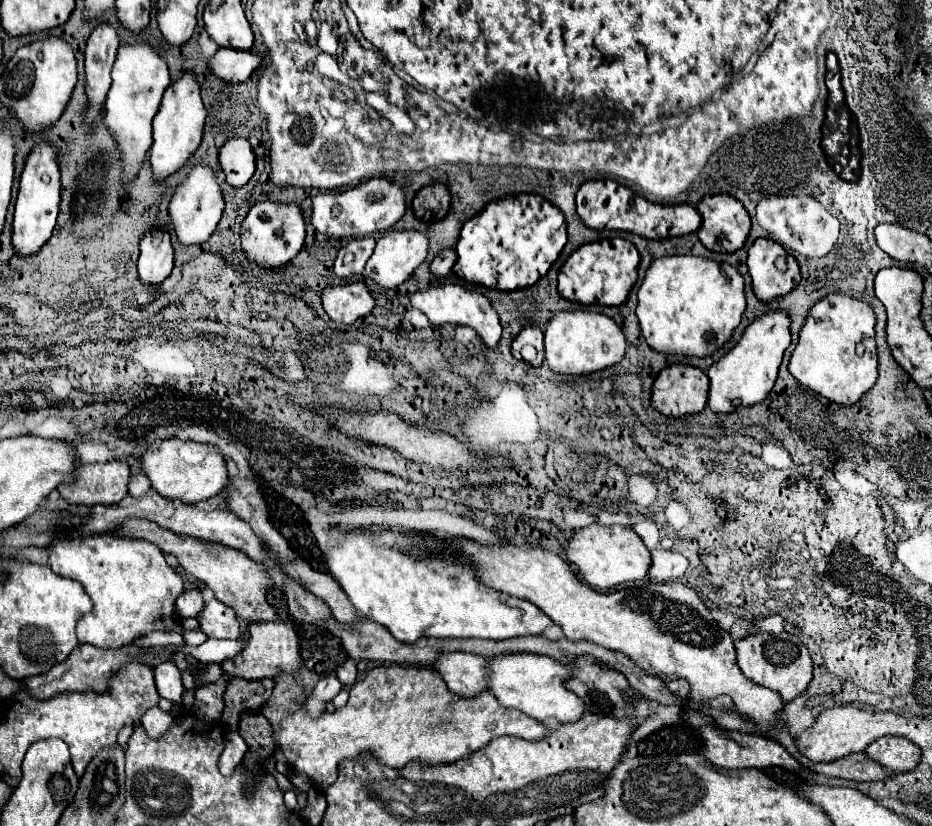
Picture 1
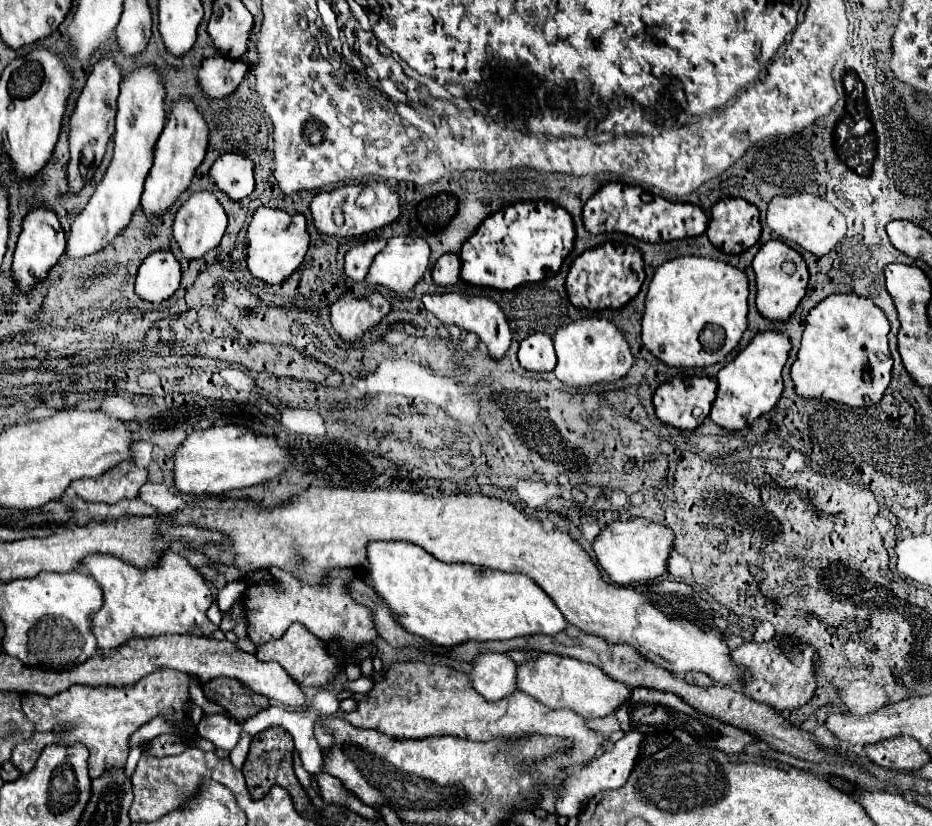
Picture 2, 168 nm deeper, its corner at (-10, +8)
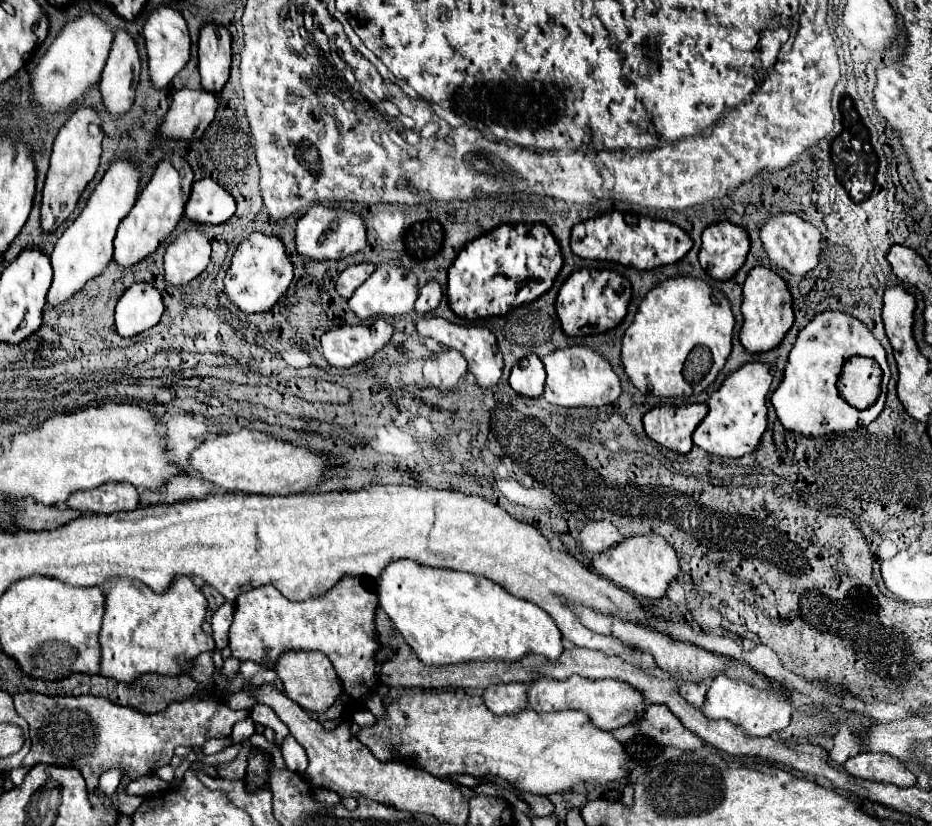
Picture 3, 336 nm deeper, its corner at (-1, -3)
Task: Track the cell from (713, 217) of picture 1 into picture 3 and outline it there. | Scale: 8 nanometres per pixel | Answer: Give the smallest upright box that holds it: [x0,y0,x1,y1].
[699,221,749,279]

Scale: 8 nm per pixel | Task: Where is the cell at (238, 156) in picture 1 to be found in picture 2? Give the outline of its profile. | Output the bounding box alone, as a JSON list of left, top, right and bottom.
[210,152,254,202]

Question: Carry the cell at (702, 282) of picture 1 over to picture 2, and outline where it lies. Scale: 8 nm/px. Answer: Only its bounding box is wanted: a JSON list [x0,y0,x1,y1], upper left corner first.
[642,256,748,368]

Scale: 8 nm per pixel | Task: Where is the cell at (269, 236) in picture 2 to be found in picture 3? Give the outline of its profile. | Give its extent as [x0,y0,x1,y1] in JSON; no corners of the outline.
[225,231,293,313]

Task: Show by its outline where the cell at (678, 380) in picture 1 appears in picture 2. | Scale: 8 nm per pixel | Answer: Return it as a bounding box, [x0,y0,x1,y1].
[654,376,716,430]

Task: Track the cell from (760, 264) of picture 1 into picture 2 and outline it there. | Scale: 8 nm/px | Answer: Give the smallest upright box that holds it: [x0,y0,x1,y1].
[752,240,808,322]

